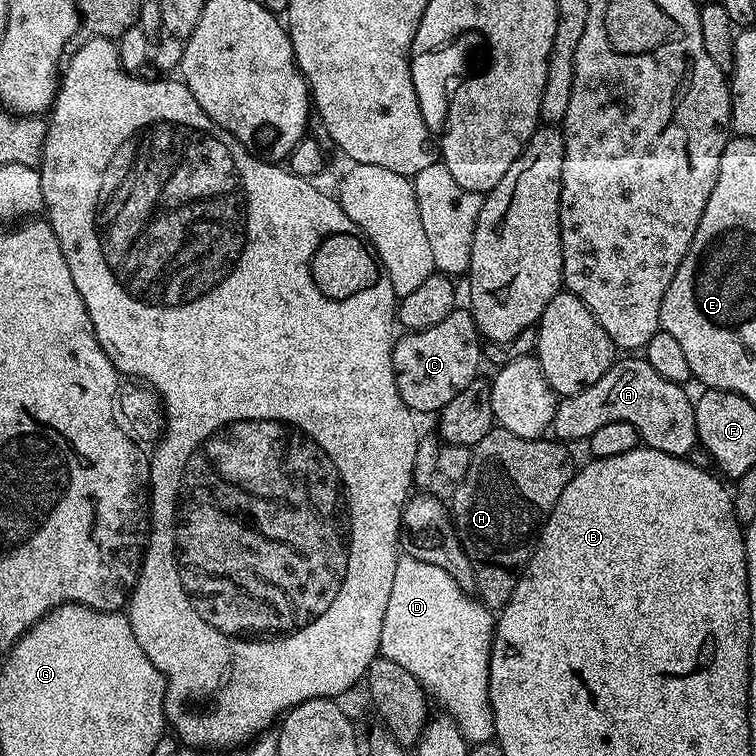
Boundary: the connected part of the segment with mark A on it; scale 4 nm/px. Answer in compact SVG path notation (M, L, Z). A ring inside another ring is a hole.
M647 358L640 360L617 359L594 386L573 396L565 396L557 403L552 419L551 435L561 442L587 441L594 430L606 426L606 422L630 422L638 430L641 441L647 447L662 454L684 458L698 444L693 397L684 393L681 385L670 382L650 366Z

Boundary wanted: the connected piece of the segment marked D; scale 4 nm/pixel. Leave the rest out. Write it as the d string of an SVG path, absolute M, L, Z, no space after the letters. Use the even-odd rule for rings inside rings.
M404 554L397 559L390 602L386 602L386 618L382 618L379 655L408 670L433 701L441 700L443 711L451 716L469 745L487 744L496 734L488 689L494 616L479 599L471 600L448 570L442 564L422 562L417 556Z

